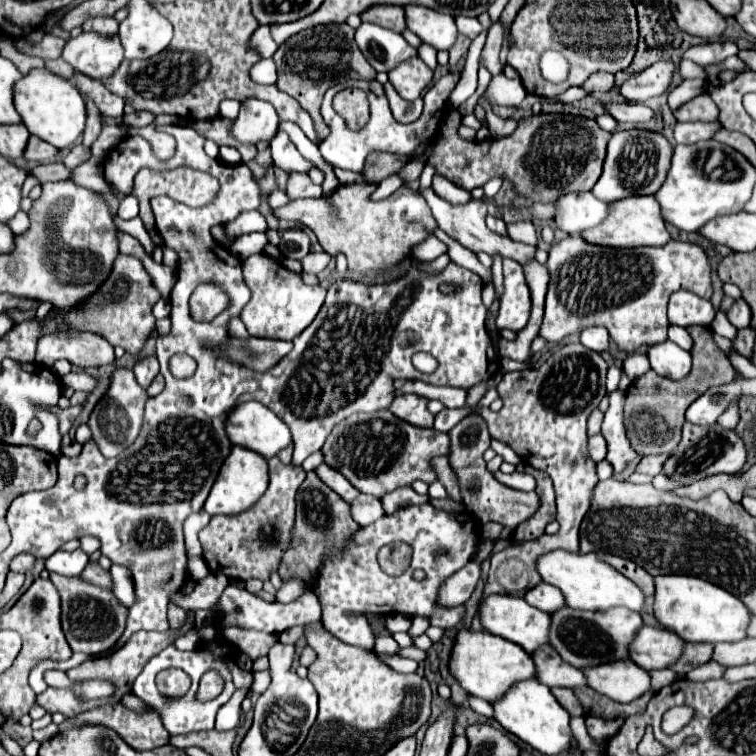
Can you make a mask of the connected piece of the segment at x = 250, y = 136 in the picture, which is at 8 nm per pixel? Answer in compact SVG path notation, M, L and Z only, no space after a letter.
M247 98L241 102L241 112L235 118L233 124L233 136L241 142L251 142L257 144L259 140L271 142L271 138L277 132L279 116L271 104L257 100L257 98Z

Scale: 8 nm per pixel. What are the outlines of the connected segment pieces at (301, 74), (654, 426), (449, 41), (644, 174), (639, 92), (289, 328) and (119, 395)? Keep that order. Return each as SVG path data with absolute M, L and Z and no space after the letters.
M323 24L323 26L307 28L297 36L287 38L273 56L279 74L277 86L289 96L293 96L303 106L303 110L311 114L319 140L325 140L329 136L329 128L319 112L325 90L331 88L331 84L339 84L349 76L359 76L369 80L375 78L375 70L371 68L371 64L367 64L365 56L359 52L353 34L355 30L345 24Z
M691 326L687 330L691 332L695 348L693 348L693 370L685 378L671 380L649 370L637 380L633 380L633 384L627 388L623 404L623 424L631 448L639 456L673 452L675 444L679 444L681 440L681 426L689 404L707 388L715 384L727 384L737 376L729 358L721 348L717 348L711 334L699 334L699 326Z
M417 4L403 6L407 28L415 32L423 42L431 44L437 50L449 50L455 44L457 28L453 16L423 8Z
M637 128L613 132L607 144L603 174L593 188L593 194L607 204L635 194L655 194L665 180L671 156L673 156L673 148L667 142L667 138L659 132L637 130Z
M657 62L649 68L645 68L643 72L639 72L637 76L631 76L629 80L625 80L621 86L619 86L619 94L629 102L645 102L653 96L659 96L663 94L669 84L671 84L671 78L675 74L675 66L671 62Z
M253 254L243 260L243 278L251 290L251 300L241 310L241 320L251 336L293 340L315 320L325 300L325 288L303 284L299 274L289 272L281 262L263 254Z
M117 368L111 374L111 382L109 382L109 390L107 394L97 402L97 406L93 408L91 416L89 416L89 428L93 432L93 440L97 442L99 450L103 452L103 456L113 458L119 452L123 452L123 448L127 448L139 434L139 428L143 424L143 408L145 408L145 400L147 400L147 392L137 384L133 370L123 370Z

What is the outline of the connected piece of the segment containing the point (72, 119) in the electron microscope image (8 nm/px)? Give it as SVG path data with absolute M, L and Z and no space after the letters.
M35 68L29 74L25 74L19 82L15 82L13 90L13 104L23 124L33 136L39 136L55 148L67 148L79 142L87 118L85 100L69 80L49 72L47 68Z

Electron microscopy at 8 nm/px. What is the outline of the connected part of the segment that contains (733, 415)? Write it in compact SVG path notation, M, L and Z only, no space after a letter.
M731 406L731 408L729 408L723 416L719 416L719 420L717 420L719 426L729 428L729 430L733 430L733 428L737 426L737 422L739 422L739 408L737 408L737 406Z

